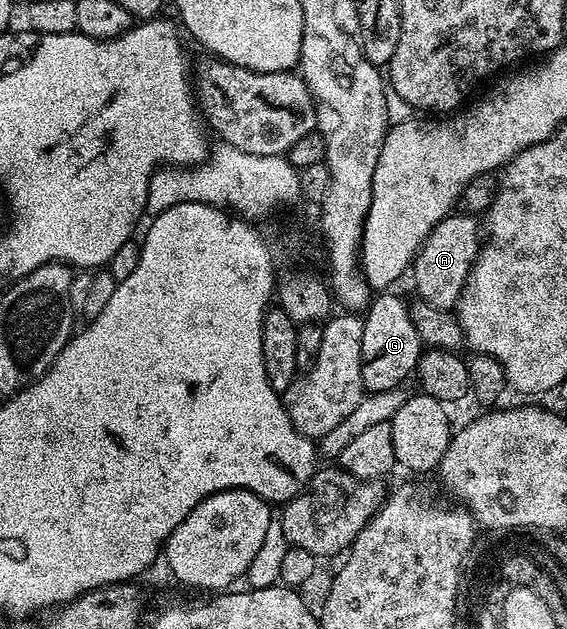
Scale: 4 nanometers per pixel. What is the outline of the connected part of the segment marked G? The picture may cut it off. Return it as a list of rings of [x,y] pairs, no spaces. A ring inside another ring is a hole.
[[[395,293],[376,294],[362,316],[361,377],[368,392],[399,387],[407,371],[411,373],[416,370],[419,356],[425,350],[421,337],[414,328],[408,304],[403,304],[397,296],[391,294]]]

